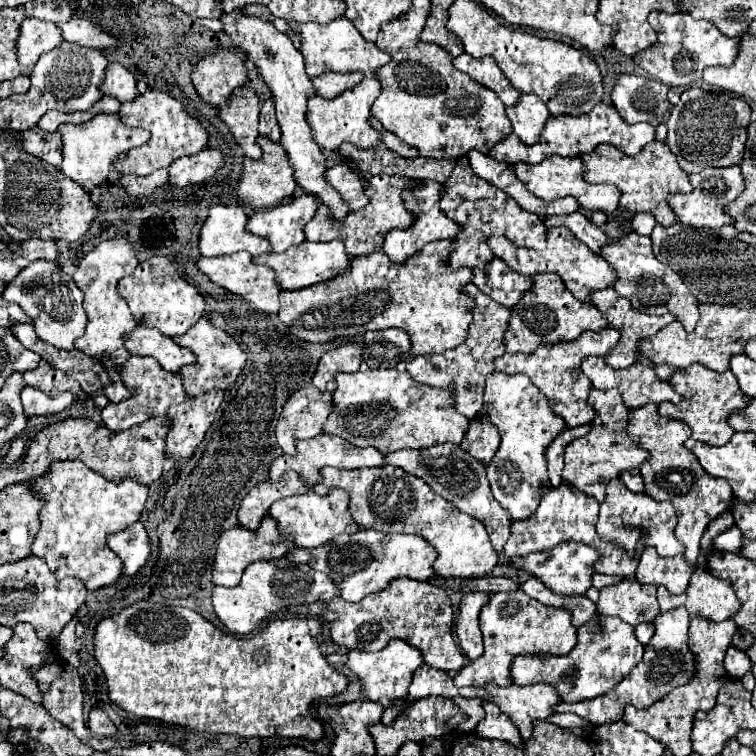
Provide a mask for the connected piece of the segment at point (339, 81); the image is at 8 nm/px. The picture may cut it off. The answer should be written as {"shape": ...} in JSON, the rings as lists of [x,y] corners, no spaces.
{"shape":[[[329,72],[325,76],[317,76],[317,80],[313,80],[313,86],[317,94],[321,94],[323,98],[331,98],[331,96],[345,92],[347,88],[357,86],[361,80],[363,80],[361,72],[351,72],[351,74]]]}

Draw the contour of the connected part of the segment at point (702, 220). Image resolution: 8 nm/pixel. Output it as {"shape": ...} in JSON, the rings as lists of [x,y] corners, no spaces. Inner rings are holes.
{"shape":[[[729,166],[729,168],[705,168],[697,174],[691,174],[691,186],[693,190],[689,194],[677,192],[669,194],[667,202],[677,214],[677,220],[685,226],[691,228],[721,228],[725,224],[731,224],[731,216],[723,212],[723,206],[733,202],[741,192],[743,192],[743,178],[741,178],[741,168],[739,166]]]}

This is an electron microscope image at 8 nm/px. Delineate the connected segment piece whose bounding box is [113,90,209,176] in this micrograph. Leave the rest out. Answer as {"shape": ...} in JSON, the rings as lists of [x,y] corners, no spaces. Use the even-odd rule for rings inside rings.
{"shape":[[[147,90],[145,94],[137,96],[133,102],[125,102],[119,116],[123,118],[123,124],[127,126],[137,126],[137,128],[145,128],[151,132],[151,138],[139,146],[139,148],[131,148],[127,152],[125,160],[115,158],[113,166],[117,168],[119,174],[151,174],[159,168],[167,168],[171,166],[177,158],[181,156],[191,156],[195,152],[199,152],[201,148],[207,146],[207,138],[209,134],[205,132],[205,128],[191,118],[183,106],[167,92],[161,90]]]}

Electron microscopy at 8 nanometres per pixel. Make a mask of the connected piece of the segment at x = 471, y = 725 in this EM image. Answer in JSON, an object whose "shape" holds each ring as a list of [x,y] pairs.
{"shape":[[[456,696],[452,700],[467,715],[467,719],[457,729],[461,732],[472,732],[477,724],[485,717],[485,711],[482,708],[483,699]]]}

